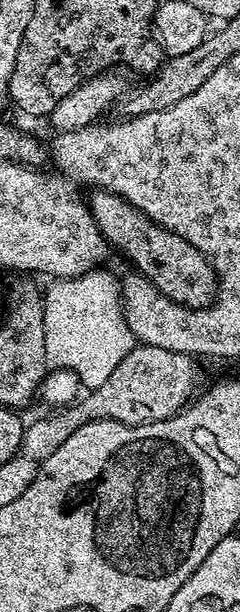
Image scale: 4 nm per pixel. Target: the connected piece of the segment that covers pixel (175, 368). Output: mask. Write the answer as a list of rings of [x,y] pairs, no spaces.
[[[142,343],[117,363],[117,368],[101,387],[84,392],[74,403],[60,408],[51,418],[39,417],[23,430],[23,442],[19,453],[36,463],[49,459],[77,427],[90,421],[116,421],[122,425],[148,425],[182,414],[196,396],[199,385],[198,360],[190,353],[165,351],[165,347],[153,347]]]

